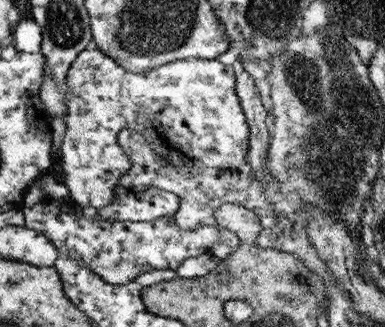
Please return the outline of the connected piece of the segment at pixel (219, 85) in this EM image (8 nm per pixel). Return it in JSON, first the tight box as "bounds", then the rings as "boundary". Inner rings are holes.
{"bounds":[60,47,252,209],"boundary":[[[94,47],[87,48],[78,58],[74,60],[74,65],[71,66],[66,78],[69,81],[70,90],[67,97],[69,97],[69,114],[64,119],[64,124],[66,125],[65,137],[63,137],[63,145],[61,146],[61,156],[62,161],[60,165],[60,170],[64,171],[65,185],[71,193],[71,198],[73,201],[77,201],[83,206],[92,206],[98,209],[99,207],[107,206],[112,200],[115,200],[115,196],[118,195],[119,186],[122,185],[122,180],[125,176],[129,175],[130,168],[133,167],[133,162],[131,158],[123,151],[121,148],[118,136],[125,128],[135,130],[139,134],[143,134],[151,148],[155,150],[157,154],[163,157],[163,153],[159,153],[159,142],[167,142],[171,148],[183,152],[185,156],[189,158],[195,158],[199,162],[205,162],[205,166],[217,166],[219,172],[225,171],[237,171],[239,173],[249,172],[251,169],[250,156],[251,150],[251,139],[252,130],[250,128],[250,122],[246,116],[244,109],[242,108],[241,98],[237,95],[237,77],[234,75],[234,68],[232,66],[225,66],[222,62],[217,61],[217,59],[187,59],[187,60],[176,60],[168,64],[163,64],[159,68],[150,68],[145,72],[131,72],[130,69],[125,69],[118,64],[117,61],[111,56],[107,56],[105,52],[101,49]]]}

